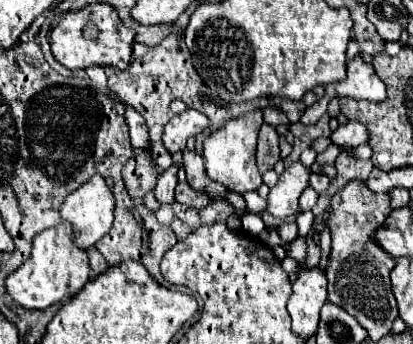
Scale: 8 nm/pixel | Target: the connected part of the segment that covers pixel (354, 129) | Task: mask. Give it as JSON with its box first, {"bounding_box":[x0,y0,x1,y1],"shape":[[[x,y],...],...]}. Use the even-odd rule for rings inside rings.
{"bounding_box":[330,122,368,148],"shape":[[[346,122],[346,124],[340,124],[330,134],[330,138],[340,148],[344,148],[344,146],[360,146],[360,144],[368,142],[368,130],[360,122]]]}

